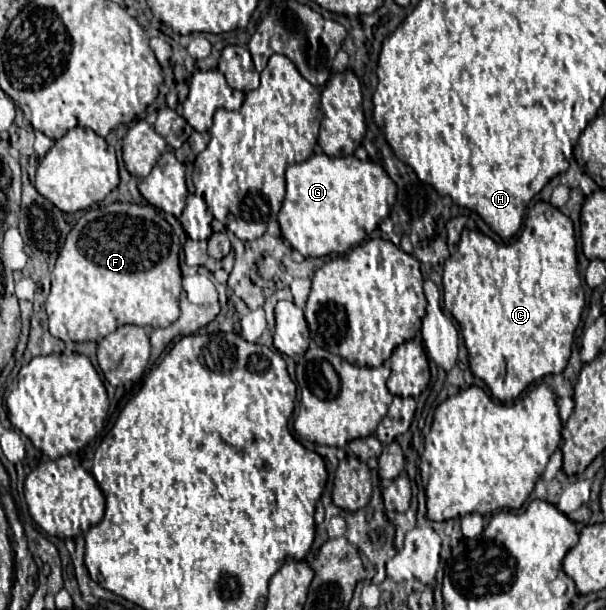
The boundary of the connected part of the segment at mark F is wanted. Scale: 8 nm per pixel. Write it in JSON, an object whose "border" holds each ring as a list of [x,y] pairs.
{"border":[[[114,202],[104,208],[92,208],[70,230],[64,248],[58,254],[56,268],[52,272],[52,290],[46,298],[46,314],[50,334],[64,342],[88,342],[102,340],[120,326],[152,326],[164,328],[178,320],[178,298],[182,292],[182,274],[178,266],[180,240],[172,226],[164,220],[154,206]]]}

